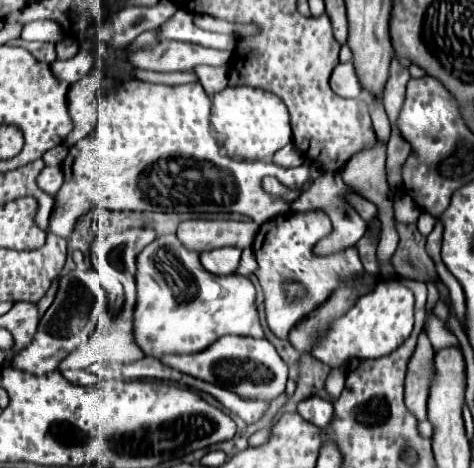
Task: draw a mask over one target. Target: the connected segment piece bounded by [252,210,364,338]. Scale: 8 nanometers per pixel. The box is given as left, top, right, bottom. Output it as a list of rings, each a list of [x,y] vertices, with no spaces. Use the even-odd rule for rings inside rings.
[[[308,210],[308,212],[288,212],[282,216],[276,216],[260,226],[260,232],[256,234],[256,240],[252,244],[252,250],[258,260],[256,276],[260,280],[260,286],[264,290],[264,304],[266,304],[266,320],[270,330],[278,338],[286,338],[290,328],[308,312],[312,312],[322,300],[328,298],[338,286],[342,278],[354,280],[356,276],[364,274],[362,262],[358,258],[356,248],[348,248],[344,252],[338,252],[334,256],[314,256],[312,246],[332,232],[332,222],[326,212],[322,210]],[[284,282],[300,282],[308,288],[308,294],[298,302],[286,302],[284,294]]]

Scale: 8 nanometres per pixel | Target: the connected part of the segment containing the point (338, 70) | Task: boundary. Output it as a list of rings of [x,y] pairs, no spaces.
[[[352,62],[338,64],[332,72],[332,90],[342,98],[358,98],[364,96],[364,90],[360,88],[360,82],[356,78]]]

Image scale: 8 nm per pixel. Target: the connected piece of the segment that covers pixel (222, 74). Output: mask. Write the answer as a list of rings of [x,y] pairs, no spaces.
[[[196,66],[194,74],[198,76],[198,80],[202,82],[204,90],[208,92],[208,96],[212,98],[216,92],[224,90],[228,86],[228,78],[226,78],[226,68],[214,68],[214,66]]]

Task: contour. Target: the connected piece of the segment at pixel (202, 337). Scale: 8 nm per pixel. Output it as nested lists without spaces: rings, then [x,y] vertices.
[[[176,234],[158,236],[138,256],[134,342],[146,356],[192,354],[226,334],[262,338],[256,288],[248,276],[214,276],[200,264],[200,252],[188,250]]]

